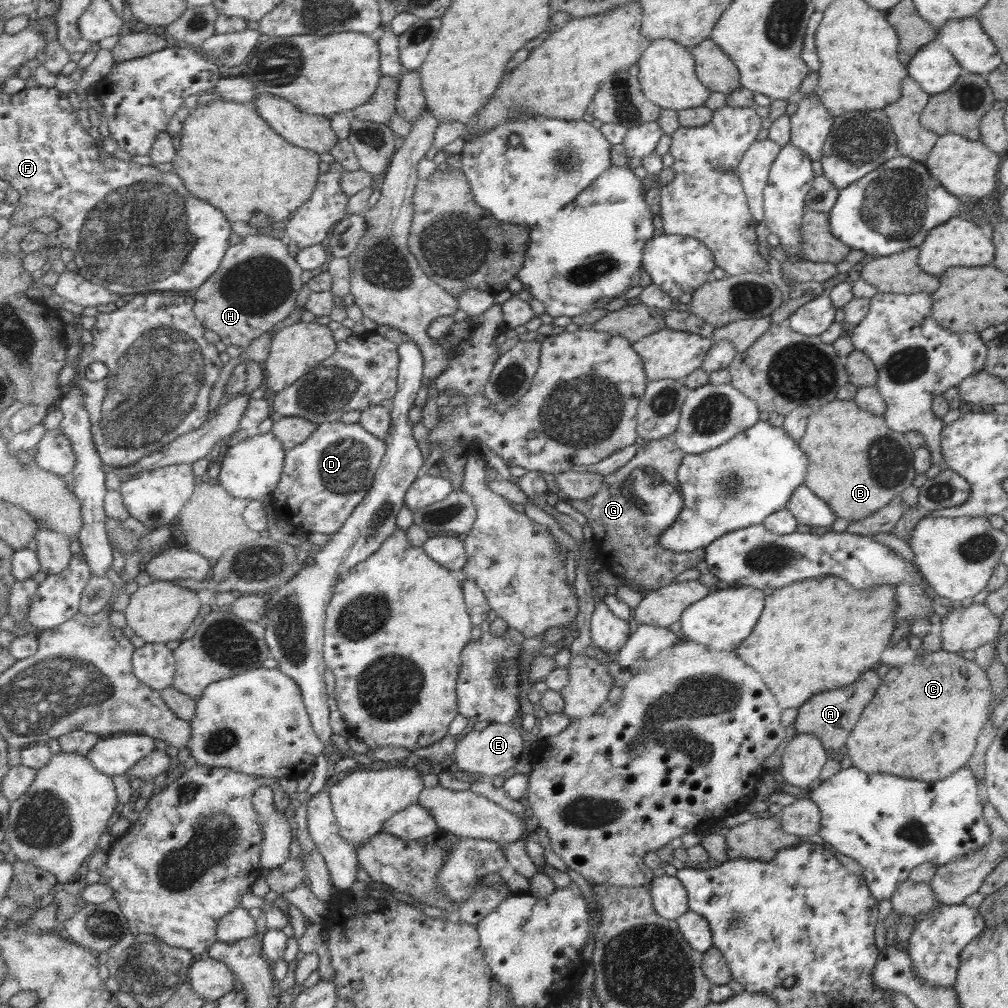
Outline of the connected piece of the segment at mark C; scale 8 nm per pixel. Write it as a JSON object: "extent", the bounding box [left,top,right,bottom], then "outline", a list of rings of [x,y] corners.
{"extent":[845,649,998,781],"outline":[[[941,649],[930,654],[920,652],[912,662],[892,668],[886,682],[890,688],[884,688],[882,682],[845,744],[853,766],[862,768],[862,772],[886,772],[905,779],[924,781],[942,780],[959,768],[966,767],[974,754],[976,736],[990,720],[993,698],[998,692],[990,687],[987,672],[982,671],[973,660]]]}

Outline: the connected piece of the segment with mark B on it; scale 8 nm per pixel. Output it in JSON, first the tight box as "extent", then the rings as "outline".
{"extent":[799,399,914,521],"outline":[[[834,399],[807,418],[799,447],[808,459],[804,484],[821,498],[837,518],[859,521],[912,485],[914,448],[904,433],[888,428],[884,417],[861,410],[853,400]]]}

